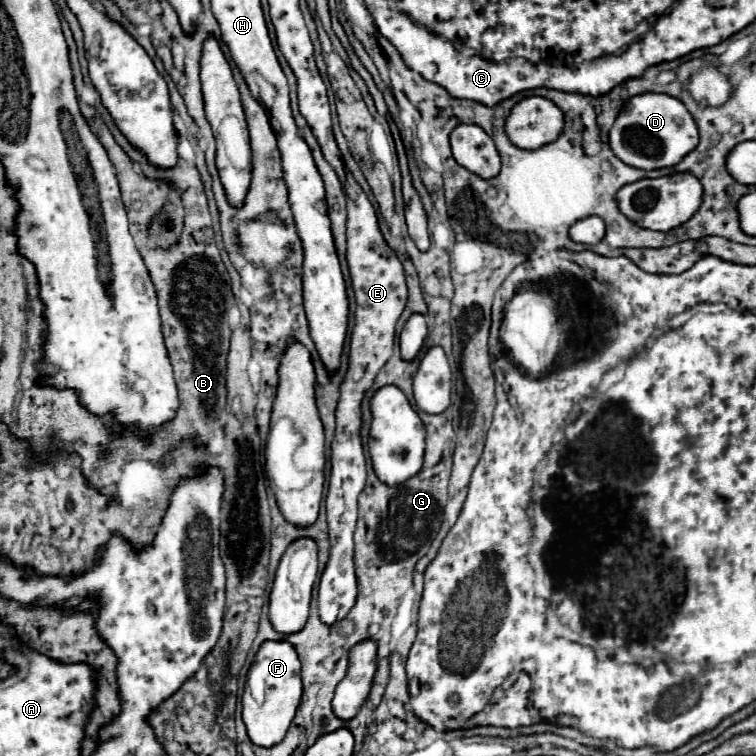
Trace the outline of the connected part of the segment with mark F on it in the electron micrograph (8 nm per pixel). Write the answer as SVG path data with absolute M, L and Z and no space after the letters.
M265 641L249 669L243 695L243 721L247 725L249 739L261 747L277 745L295 717L301 693L301 663L295 647L287 641Z

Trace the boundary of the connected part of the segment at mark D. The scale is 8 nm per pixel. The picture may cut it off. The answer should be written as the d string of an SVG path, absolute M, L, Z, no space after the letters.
M641 93L631 97L609 131L609 147L613 153L623 163L647 171L677 165L697 147L697 143L699 131L691 113L679 99L663 93Z

